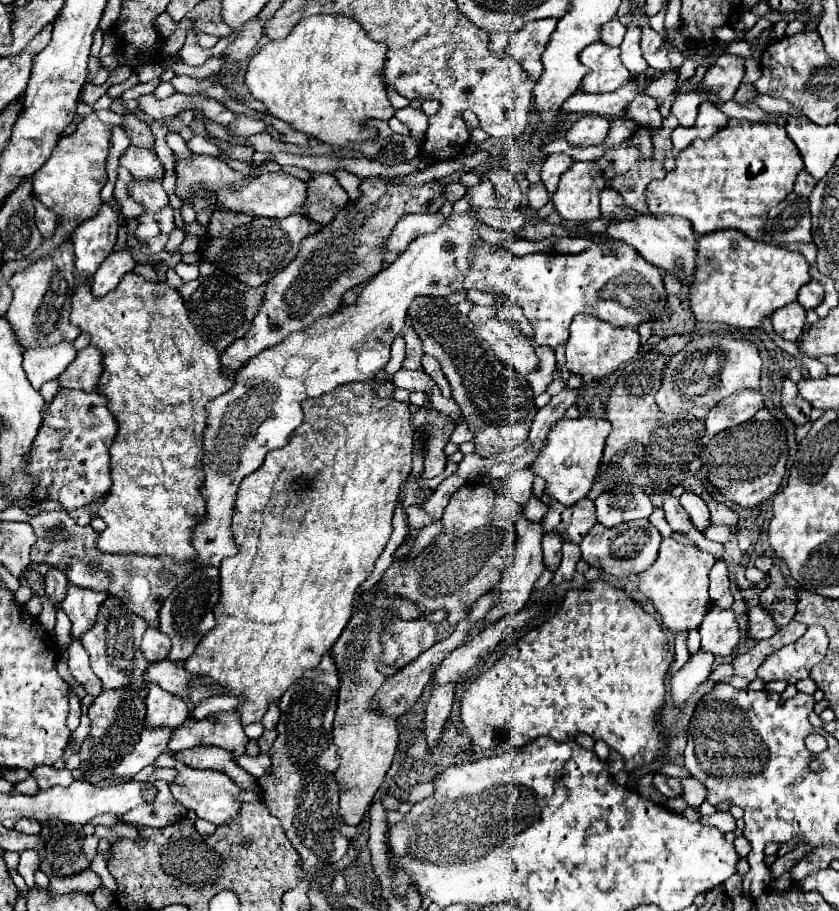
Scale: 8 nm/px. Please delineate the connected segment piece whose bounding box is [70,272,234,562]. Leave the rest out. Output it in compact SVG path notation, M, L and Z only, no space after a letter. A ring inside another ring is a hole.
M128 272L116 290L112 290L110 294L106 294L104 298L96 298L90 292L90 284L84 282L78 286L74 298L72 298L72 314L70 314L70 322L80 326L80 330L90 334L90 344L98 346L104 354L104 372L100 376L98 382L98 392L102 392L108 398L110 404L110 412L116 416L118 420L118 434L114 444L110 446L110 456L112 456L112 488L106 496L106 500L100 504L98 508L98 516L104 520L106 530L100 534L98 538L98 550L106 552L106 554L140 554L140 556L170 556L174 562L194 562L198 558L196 550L192 548L192 530L196 528L196 520L204 516L206 510L206 500L202 496L202 484L204 484L204 432L208 428L208 410L206 404L228 392L232 388L232 378L230 374L226 374L222 362L220 362L220 352L202 340L202 336L196 332L196 328L190 324L188 320L188 310L184 306L182 296L178 294L176 288L170 288L166 282L150 282L144 276L136 274L136 272Z

